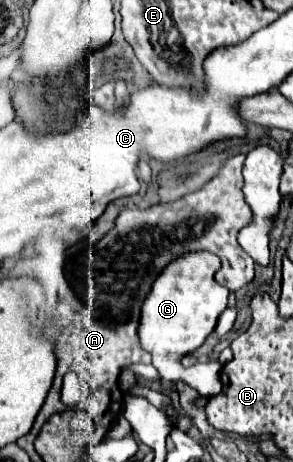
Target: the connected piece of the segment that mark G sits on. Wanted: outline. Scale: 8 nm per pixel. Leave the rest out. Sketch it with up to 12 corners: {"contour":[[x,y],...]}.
{"contour":[[212,252],[174,258],[140,308],[140,346],[164,380],[228,304]]}

